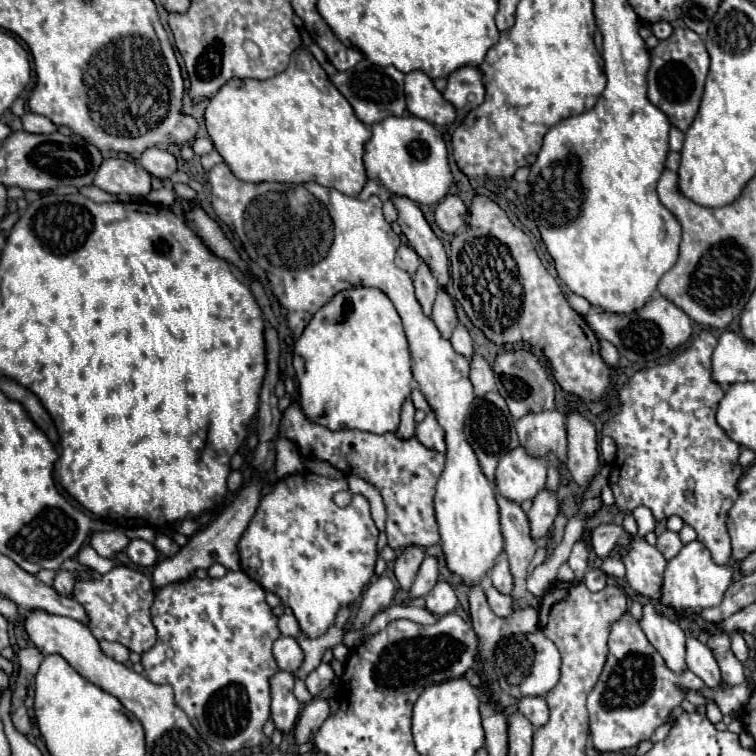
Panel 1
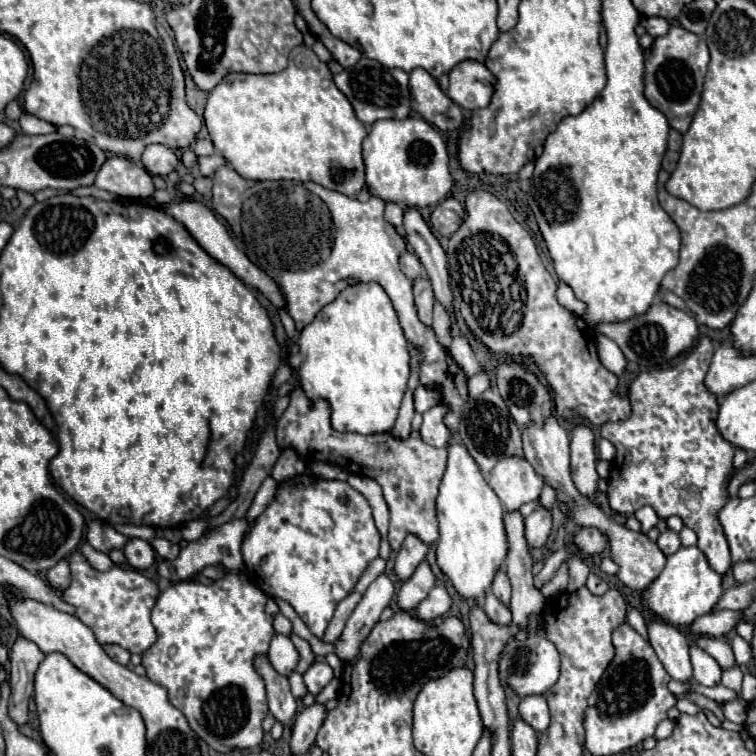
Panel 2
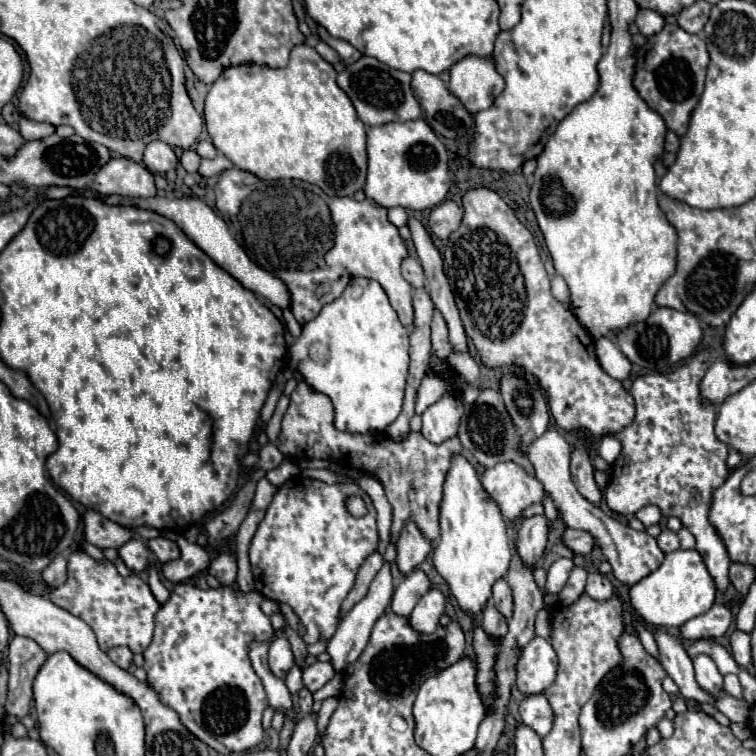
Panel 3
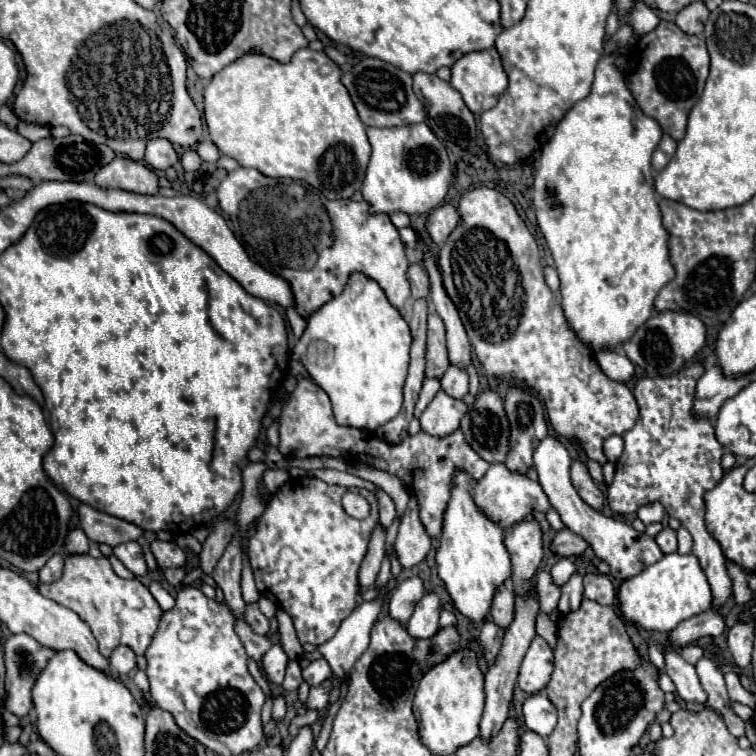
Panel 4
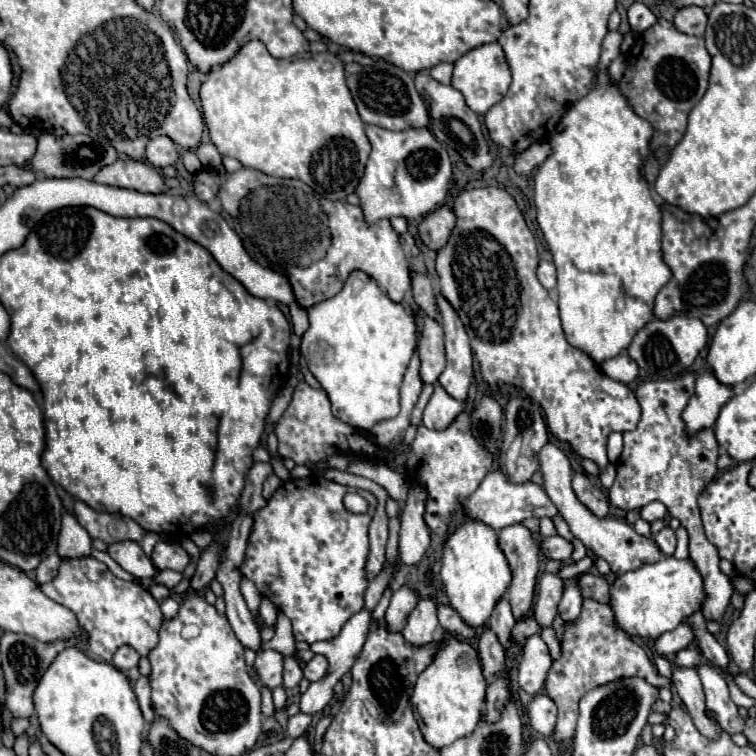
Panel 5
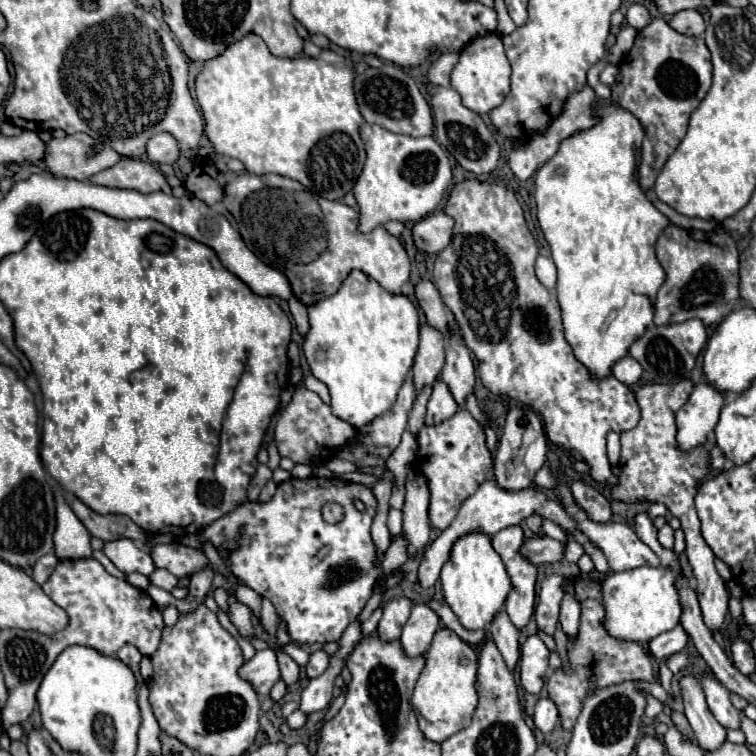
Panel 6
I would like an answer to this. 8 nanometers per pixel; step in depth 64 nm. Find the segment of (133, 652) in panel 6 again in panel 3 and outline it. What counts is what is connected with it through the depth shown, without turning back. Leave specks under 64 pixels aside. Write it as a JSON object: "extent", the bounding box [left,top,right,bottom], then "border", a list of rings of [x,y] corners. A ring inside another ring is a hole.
{"extent":[108,646,134,670],"border":[[[124,646],[112,648],[112,650],[108,652],[108,656],[110,656],[110,660],[112,660],[116,666],[120,666],[122,670],[128,670],[128,668],[132,666],[132,658],[134,658],[134,654],[130,652],[130,648],[124,648]]]}

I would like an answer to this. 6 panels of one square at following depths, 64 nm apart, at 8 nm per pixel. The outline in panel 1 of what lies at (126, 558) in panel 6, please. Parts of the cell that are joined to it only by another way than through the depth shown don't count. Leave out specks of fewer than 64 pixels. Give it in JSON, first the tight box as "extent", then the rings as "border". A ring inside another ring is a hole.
{"extent":[126,540,158,568],"border":[[[130,540],[126,554],[136,566],[142,566],[142,568],[154,566],[158,560],[158,550],[146,540]]]}

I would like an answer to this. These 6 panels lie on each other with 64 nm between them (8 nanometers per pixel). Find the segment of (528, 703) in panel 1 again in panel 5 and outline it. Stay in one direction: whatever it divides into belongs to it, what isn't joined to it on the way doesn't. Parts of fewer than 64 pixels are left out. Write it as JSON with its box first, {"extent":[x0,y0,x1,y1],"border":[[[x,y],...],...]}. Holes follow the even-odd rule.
{"extent":[528,694,556,734],"border":[[[538,694],[528,706],[528,716],[530,726],[538,734],[550,734],[556,726],[556,704],[548,696]]]}

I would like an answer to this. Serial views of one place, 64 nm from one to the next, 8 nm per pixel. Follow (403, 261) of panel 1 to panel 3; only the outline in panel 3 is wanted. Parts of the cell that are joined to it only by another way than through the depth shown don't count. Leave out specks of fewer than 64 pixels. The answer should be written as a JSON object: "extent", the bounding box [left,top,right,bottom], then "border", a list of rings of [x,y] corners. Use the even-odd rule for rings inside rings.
{"extent":[402,258,424,288],"border":[[[406,258],[406,260],[402,262],[402,276],[404,276],[404,278],[408,280],[408,284],[414,286],[414,288],[422,288],[422,286],[424,286],[424,270],[422,270],[420,262],[414,260],[414,258]]]}

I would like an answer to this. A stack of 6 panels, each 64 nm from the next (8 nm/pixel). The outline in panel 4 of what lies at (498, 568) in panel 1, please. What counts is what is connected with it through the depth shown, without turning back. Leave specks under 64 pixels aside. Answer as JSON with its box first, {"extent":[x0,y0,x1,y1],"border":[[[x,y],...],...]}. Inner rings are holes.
{"extent":[490,586,514,630],"border":[[[502,586],[494,596],[490,618],[496,626],[506,630],[508,624],[512,624],[512,616],[514,616],[514,594],[508,586]]]}

